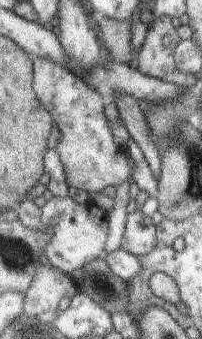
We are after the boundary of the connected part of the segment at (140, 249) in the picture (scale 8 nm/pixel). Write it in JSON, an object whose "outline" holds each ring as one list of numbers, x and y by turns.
{"outline":[[144,209,135,210,129,217,125,249,141,257,155,253,159,247,160,224]]}

